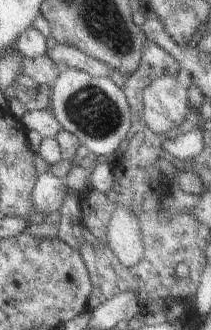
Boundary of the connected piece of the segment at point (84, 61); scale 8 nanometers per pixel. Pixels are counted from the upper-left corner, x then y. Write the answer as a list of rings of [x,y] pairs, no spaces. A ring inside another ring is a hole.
[[[56,43],[56,46],[46,51],[45,55],[50,60],[53,60],[60,70],[75,68],[99,77],[109,77],[110,72],[114,71],[114,68],[110,68],[108,64],[104,64],[104,62],[100,62],[95,58],[90,58],[87,54],[80,52],[78,48],[67,44]]]

